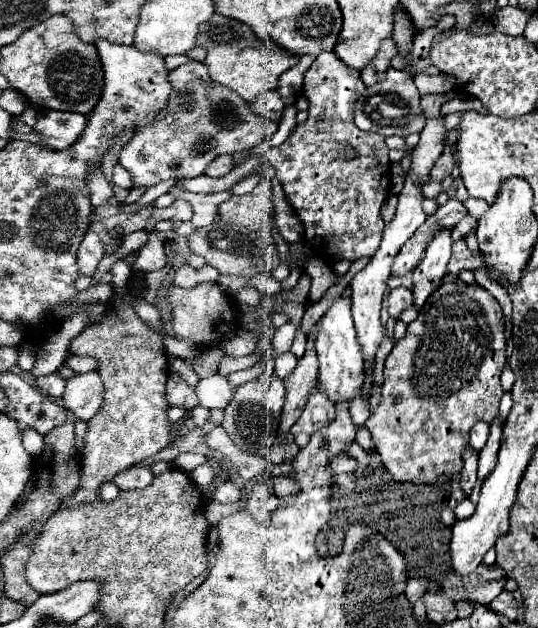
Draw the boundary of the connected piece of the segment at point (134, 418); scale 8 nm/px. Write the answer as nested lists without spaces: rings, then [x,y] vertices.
[[[114,296],[114,300],[108,304],[108,314],[106,314],[106,318],[104,318],[102,322],[94,324],[94,326],[88,326],[86,330],[82,330],[82,332],[72,340],[72,344],[70,344],[70,354],[78,354],[78,356],[94,356],[94,358],[98,360],[98,374],[100,374],[100,378],[102,378],[102,382],[104,382],[106,394],[104,394],[104,406],[102,406],[102,410],[96,414],[94,420],[88,422],[88,432],[86,432],[86,438],[84,438],[84,452],[82,452],[82,480],[80,480],[80,490],[78,490],[72,498],[66,498],[60,506],[72,506],[72,504],[82,504],[82,502],[98,500],[98,488],[100,488],[102,482],[112,480],[114,474],[118,474],[120,470],[130,468],[130,466],[134,466],[134,464],[138,464],[138,462],[142,462],[142,460],[154,456],[158,450],[166,448],[168,442],[170,442],[170,420],[168,420],[168,416],[166,416],[168,402],[166,402],[166,394],[164,394],[164,384],[166,384],[166,378],[168,378],[168,368],[166,368],[166,366],[168,366],[168,356],[164,354],[162,336],[160,336],[158,332],[154,332],[152,328],[148,328],[148,326],[146,326],[146,324],[136,316],[134,308],[132,308],[128,302],[124,302],[120,296]]]

